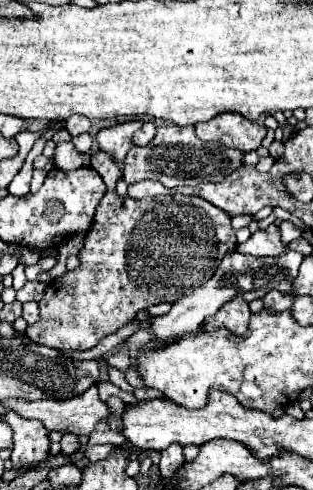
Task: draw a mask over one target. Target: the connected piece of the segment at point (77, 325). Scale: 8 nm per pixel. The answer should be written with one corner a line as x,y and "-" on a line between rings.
105,152
93,154
91,162
93,162
93,168
101,174
107,186
107,192
97,206
95,222
87,232
83,250
79,252
81,266
49,282
45,296
39,300
41,320
33,326
27,326
25,330
35,344
43,344
59,350
69,350
69,348
89,350
101,338
133,322
139,310
161,302
173,304
187,290
195,286
203,286
203,282
207,282
207,278
215,274
221,258
227,252
233,252
237,246
235,228
231,226
231,216
223,214
223,210
219,210
217,206
211,206
211,202
199,196
185,196
185,194
143,198
143,200
117,196
115,184
123,174
119,166

